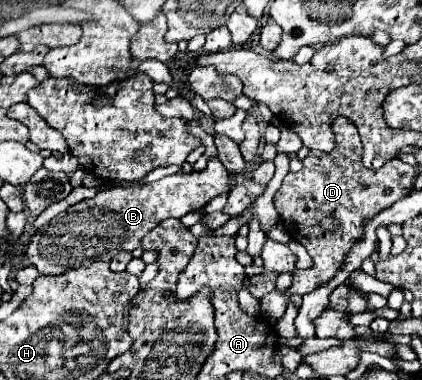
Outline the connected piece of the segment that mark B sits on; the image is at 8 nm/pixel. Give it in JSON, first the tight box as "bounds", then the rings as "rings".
{"bounds":[28,156,230,276],"rings":[[[214,156],[214,158],[208,160],[208,166],[204,170],[200,170],[200,172],[176,172],[172,176],[166,176],[166,178],[158,180],[158,182],[136,186],[136,188],[130,188],[130,186],[128,188],[114,186],[114,188],[102,190],[94,198],[82,200],[82,202],[70,206],[64,216],[52,218],[48,224],[44,224],[38,230],[38,240],[30,240],[30,244],[28,244],[28,258],[38,268],[40,274],[50,274],[50,276],[62,274],[62,272],[66,272],[70,268],[90,266],[96,260],[110,262],[112,256],[118,250],[132,252],[134,248],[138,248],[140,242],[142,242],[142,238],[152,228],[156,228],[162,220],[166,220],[166,218],[182,218],[186,212],[202,210],[212,198],[216,198],[220,194],[226,194],[226,184],[228,182],[230,182],[230,176],[228,176],[226,168],[218,160],[218,156]]]}

